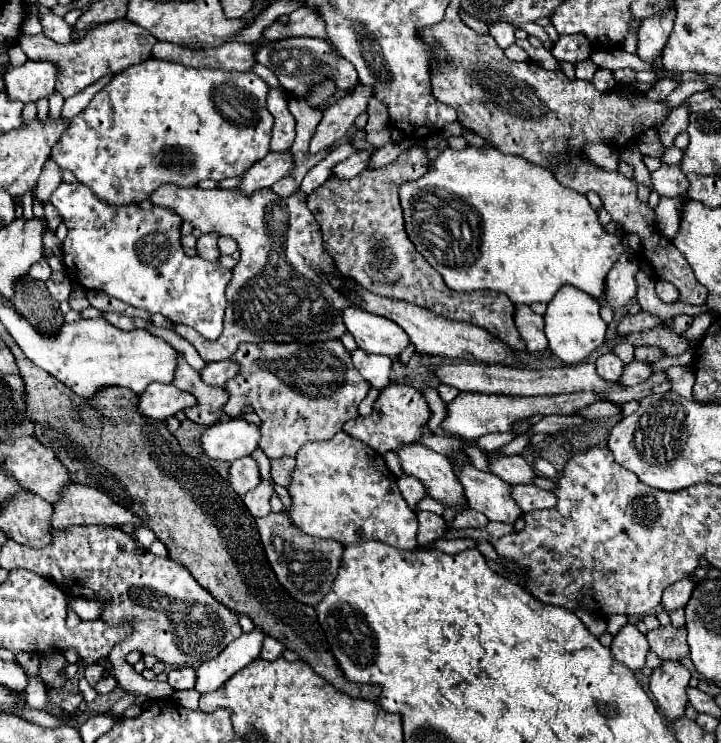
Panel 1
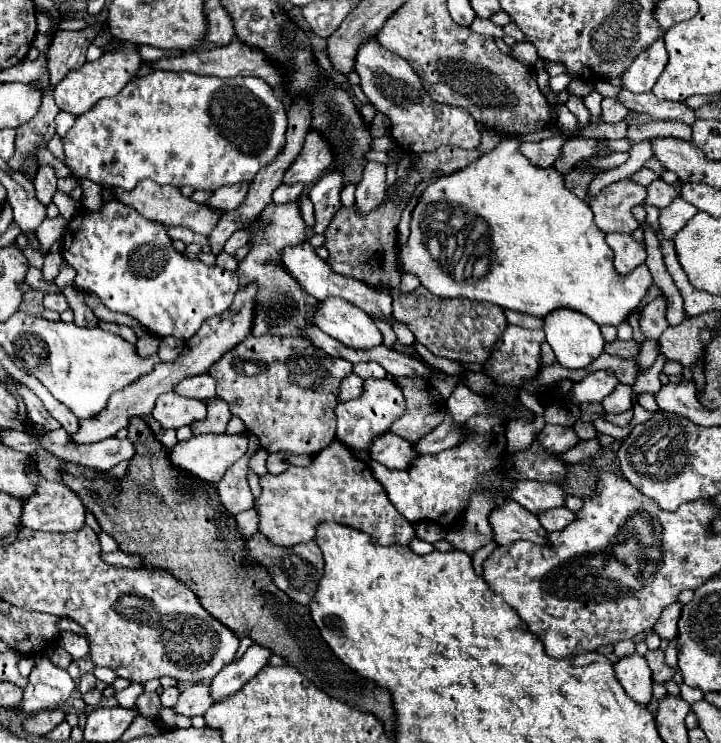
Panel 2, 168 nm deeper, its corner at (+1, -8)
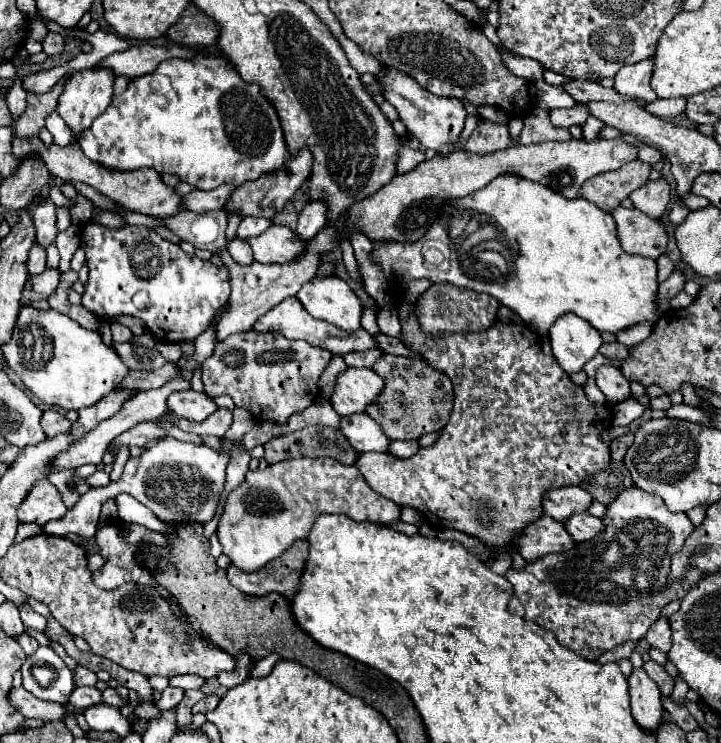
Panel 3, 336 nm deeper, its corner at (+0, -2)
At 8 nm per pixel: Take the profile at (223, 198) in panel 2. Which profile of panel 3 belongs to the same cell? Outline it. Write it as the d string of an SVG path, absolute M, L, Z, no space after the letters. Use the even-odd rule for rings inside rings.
M219 186L215 190L193 190L187 196L183 196L185 210L191 212L207 212L207 210L221 210L229 196L233 192L233 186Z

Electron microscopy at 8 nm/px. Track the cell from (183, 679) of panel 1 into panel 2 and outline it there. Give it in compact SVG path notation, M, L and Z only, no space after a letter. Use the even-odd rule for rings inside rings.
M172 686L172 688L166 688L166 690L162 690L162 694L160 694L160 702L162 702L164 706L172 708L172 706L176 704L178 696L180 696L180 690L178 690L176 686Z

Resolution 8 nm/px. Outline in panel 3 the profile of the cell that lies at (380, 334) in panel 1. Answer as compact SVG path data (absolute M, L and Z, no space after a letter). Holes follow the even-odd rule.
M315 276L301 286L297 298L313 318L349 332L361 328L363 306L349 284L339 276Z

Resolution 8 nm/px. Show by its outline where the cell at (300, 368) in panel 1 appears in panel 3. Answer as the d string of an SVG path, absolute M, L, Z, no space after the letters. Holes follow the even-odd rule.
M231 334L217 344L217 350L201 368L203 392L211 398L227 394L233 398L235 406L249 410L255 418L281 424L291 414L313 404L315 392L319 392L319 374L331 356L329 350L309 346L303 340L287 340L281 334Z

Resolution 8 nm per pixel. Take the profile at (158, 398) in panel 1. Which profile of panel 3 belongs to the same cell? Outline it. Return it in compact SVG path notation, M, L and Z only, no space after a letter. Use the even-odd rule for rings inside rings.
M185 390L185 392L173 392L167 398L167 410L171 410L175 416L201 422L217 410L217 404L203 392Z

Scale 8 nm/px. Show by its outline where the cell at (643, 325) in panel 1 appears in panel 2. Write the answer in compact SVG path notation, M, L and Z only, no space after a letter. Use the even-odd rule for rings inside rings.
M656 298L640 310L640 332L648 340L658 342L660 336L664 334L664 328L668 328L668 324L664 320L664 312L666 312L664 298Z

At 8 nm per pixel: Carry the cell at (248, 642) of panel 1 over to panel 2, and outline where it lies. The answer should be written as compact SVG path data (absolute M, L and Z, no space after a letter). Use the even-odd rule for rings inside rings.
M192 684L182 690L174 710L184 716L202 716L214 704L210 696L210 684Z

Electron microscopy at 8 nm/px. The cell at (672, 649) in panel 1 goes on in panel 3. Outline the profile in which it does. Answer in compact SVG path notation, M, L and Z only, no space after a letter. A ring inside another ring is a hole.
M649 660L649 662L645 662L645 666L643 666L643 670L649 674L649 678L659 686L659 690L661 690L661 694L663 694L663 698L667 698L671 692L673 692L673 680L671 680L671 676L665 672L665 668L663 666L659 666L657 662L653 662L653 660Z

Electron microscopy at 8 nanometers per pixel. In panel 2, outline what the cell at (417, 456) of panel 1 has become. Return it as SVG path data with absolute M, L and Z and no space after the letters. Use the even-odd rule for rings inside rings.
M386 432L372 442L372 458L392 470L410 468L418 456L420 454L416 452L414 444L408 444L408 440L400 440L400 436L392 432Z

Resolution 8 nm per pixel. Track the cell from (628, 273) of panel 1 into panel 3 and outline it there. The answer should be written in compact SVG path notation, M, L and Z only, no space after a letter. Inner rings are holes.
M613 208L613 218L617 222L619 240L625 252L659 258L667 248L667 228L661 220L641 214L637 208Z

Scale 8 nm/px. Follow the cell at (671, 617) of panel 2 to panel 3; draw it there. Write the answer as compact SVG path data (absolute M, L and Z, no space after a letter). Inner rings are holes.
M659 618L647 632L645 640L649 642L651 648L661 650L661 652L669 652L671 648L671 628L669 628L669 620L667 618Z

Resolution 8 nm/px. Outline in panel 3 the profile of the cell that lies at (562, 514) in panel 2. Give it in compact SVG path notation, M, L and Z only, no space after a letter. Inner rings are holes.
M587 512L581 514L573 514L567 522L565 522L565 530L571 534L571 538L575 542L587 542L591 538L595 538L597 534L603 532L603 520L595 518Z

